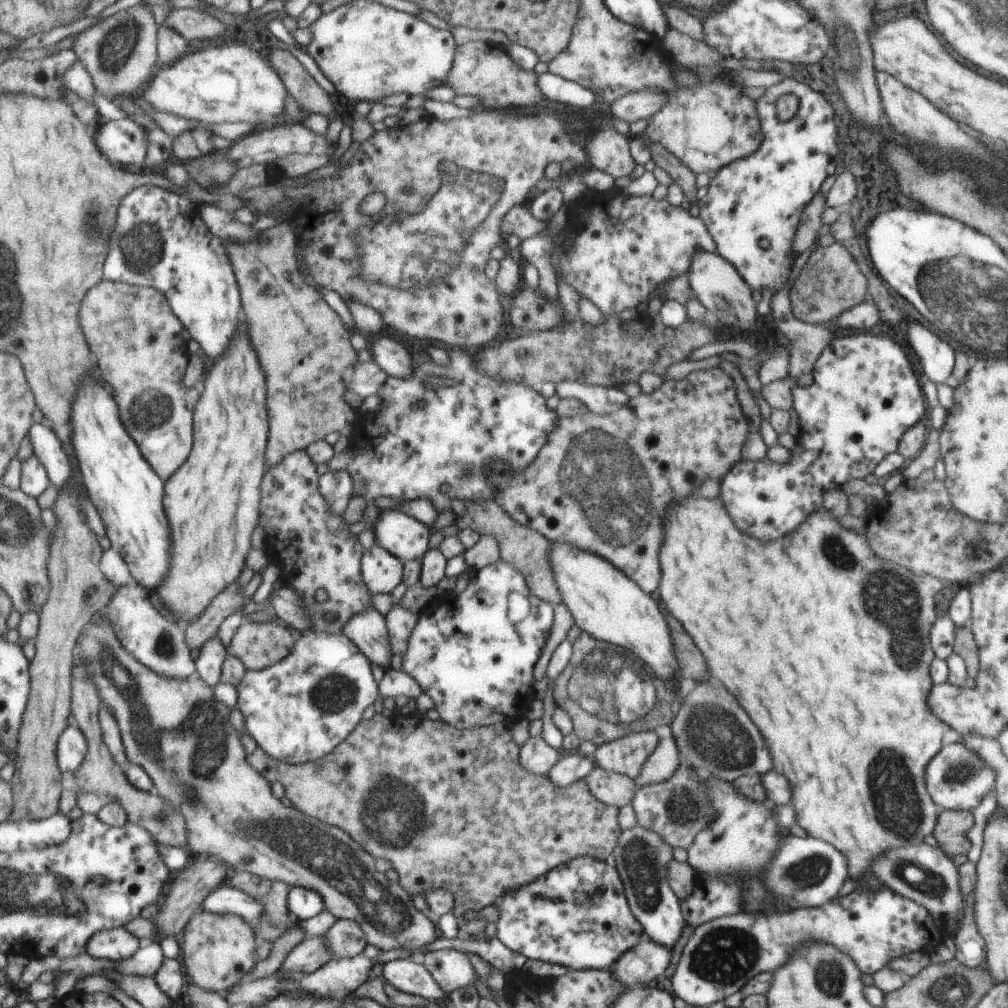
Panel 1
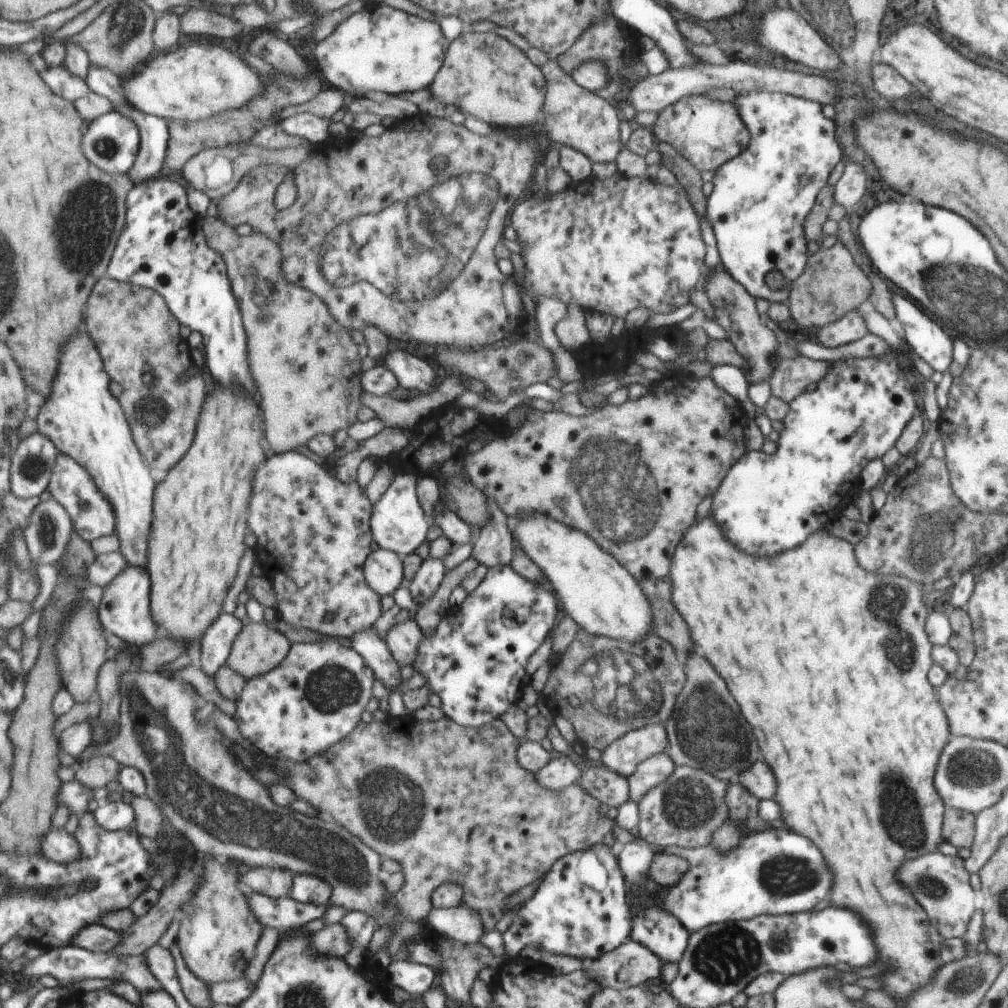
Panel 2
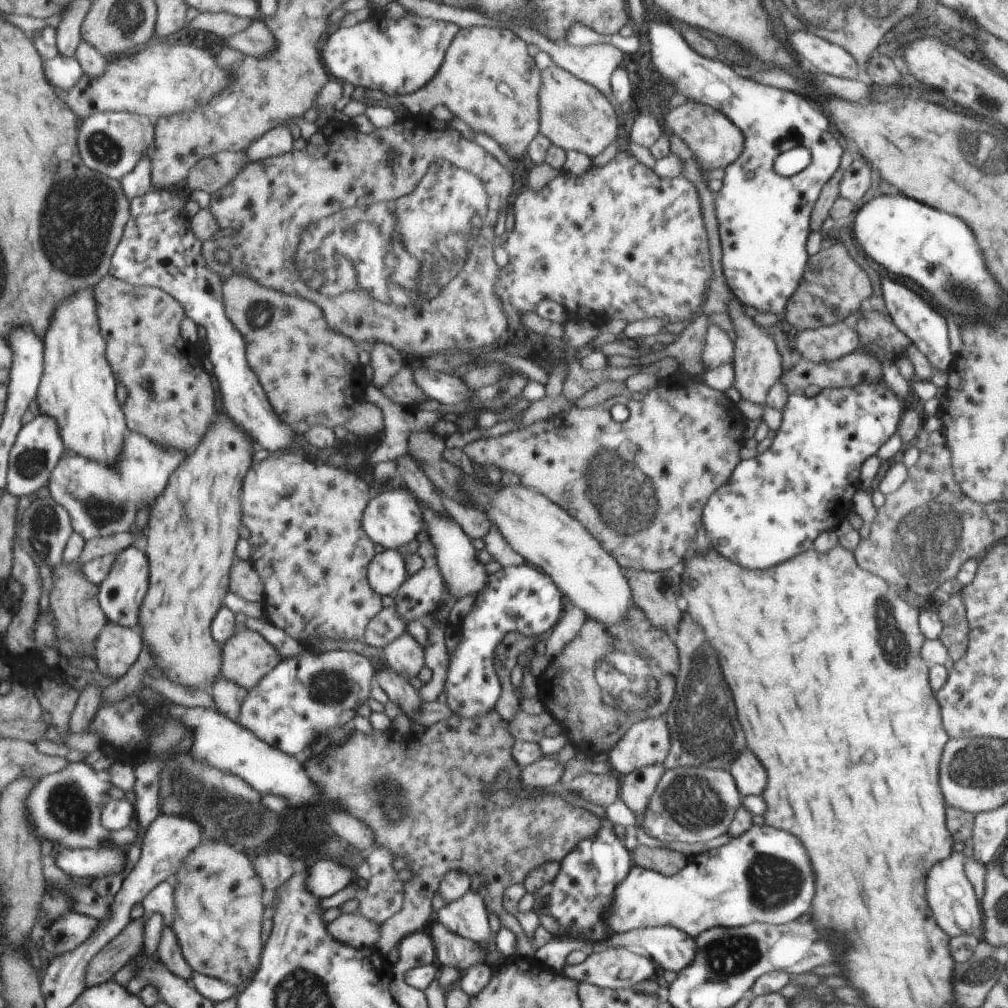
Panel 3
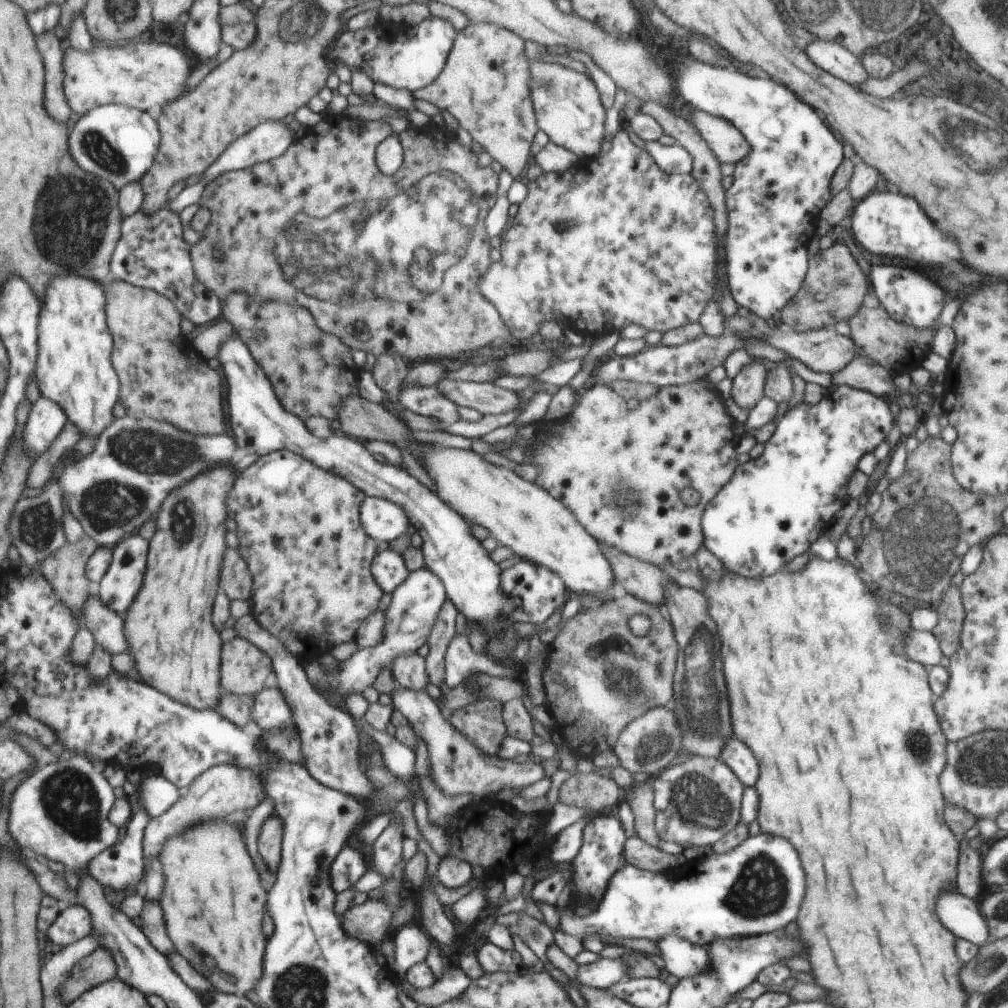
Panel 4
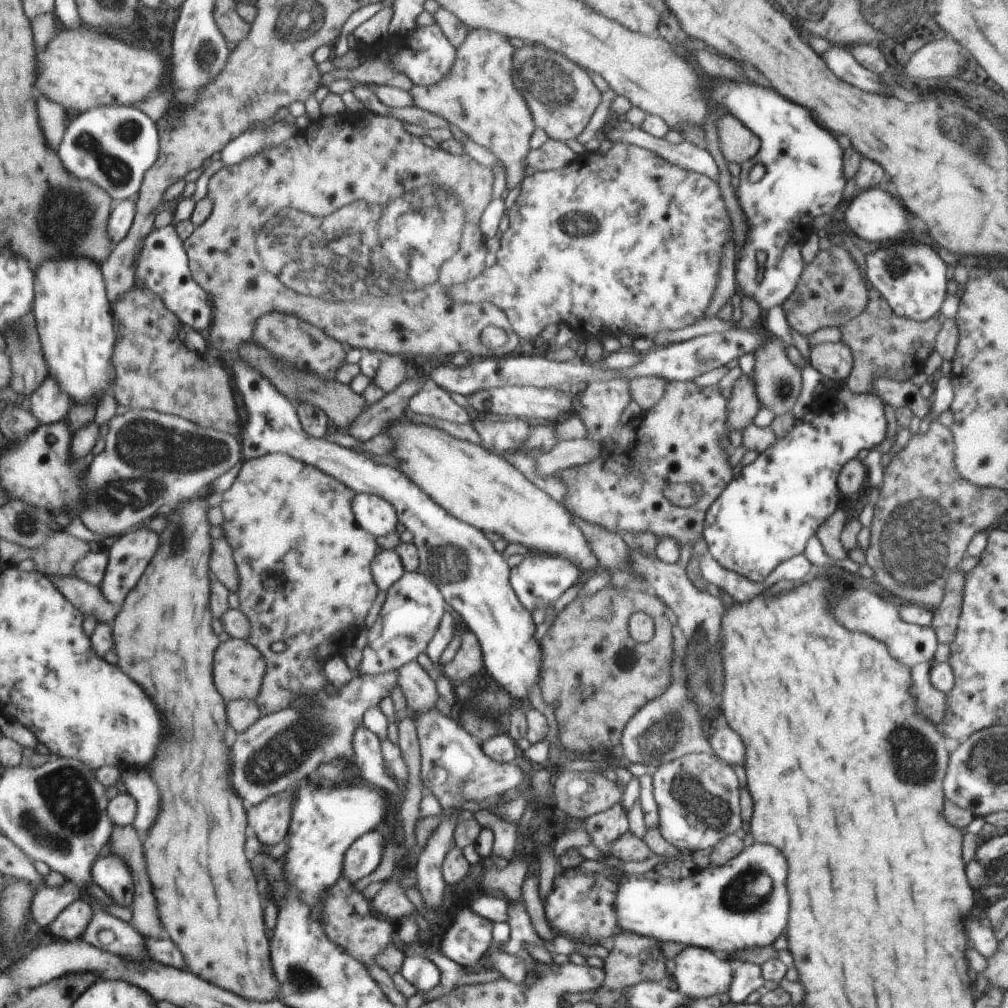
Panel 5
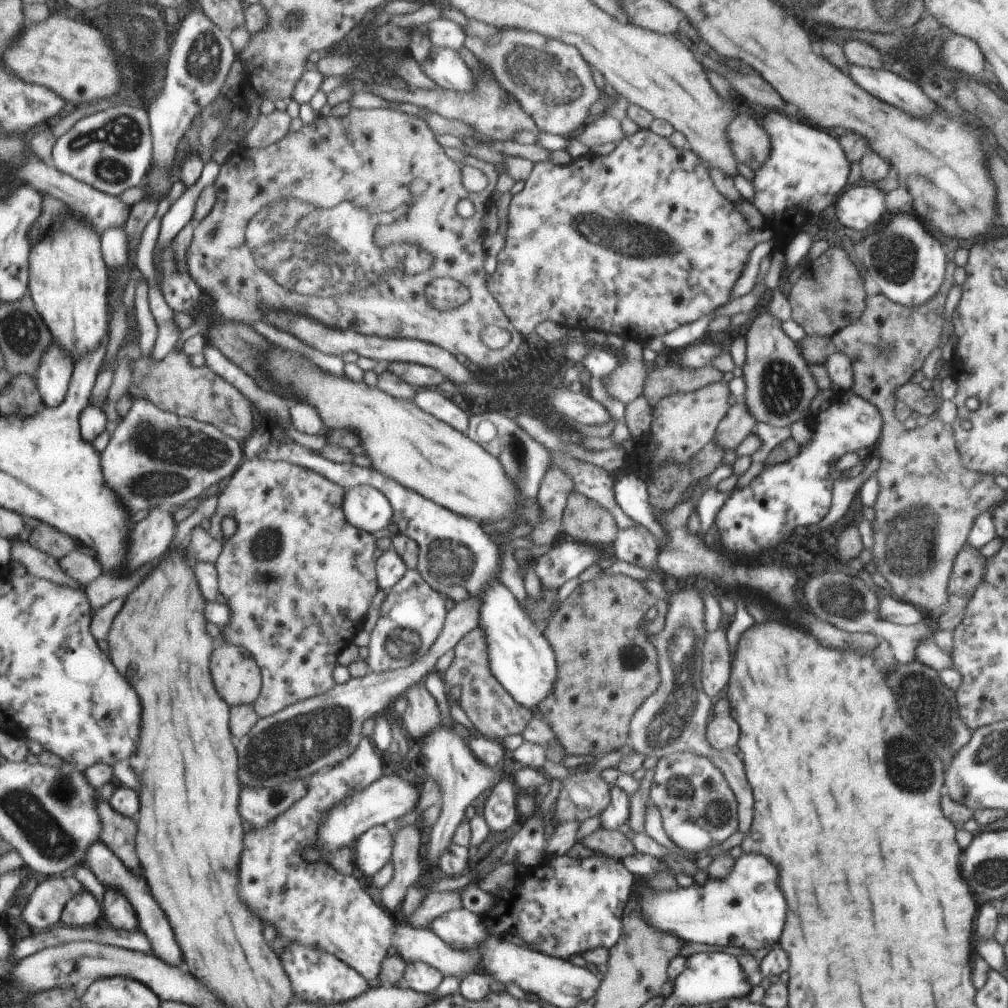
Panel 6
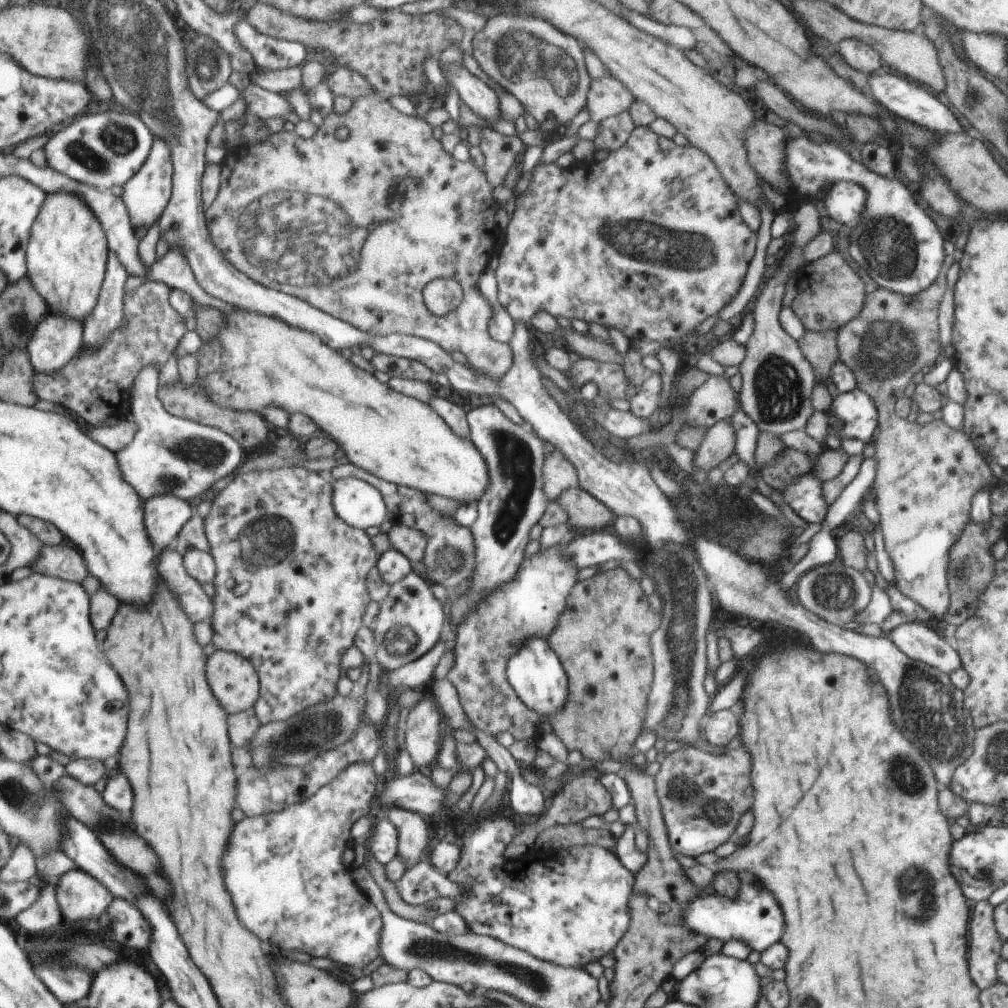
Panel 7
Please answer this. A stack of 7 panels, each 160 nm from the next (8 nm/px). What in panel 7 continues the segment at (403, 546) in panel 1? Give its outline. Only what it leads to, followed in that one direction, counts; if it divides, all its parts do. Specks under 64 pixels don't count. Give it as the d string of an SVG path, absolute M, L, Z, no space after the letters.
M345 477L334 482L333 504L336 508L337 514L346 522L349 526L357 527L363 530L374 526L377 528L383 518L385 518L385 504L383 504L383 496L380 491L375 490L374 486L367 484L364 480L357 480L357 477Z

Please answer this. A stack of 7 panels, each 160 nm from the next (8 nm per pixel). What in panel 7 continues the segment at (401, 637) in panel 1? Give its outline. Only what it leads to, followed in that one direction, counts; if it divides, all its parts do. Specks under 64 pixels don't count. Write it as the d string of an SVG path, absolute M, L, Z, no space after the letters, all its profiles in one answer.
M427 693L424 694L421 701L408 710L407 717L403 723L404 742L402 746L407 751L412 766L415 766L415 768L429 766L431 760L435 758L437 750L439 750L439 720L441 718L439 718L439 712L437 712L435 704L431 700L425 700L425 697L427 697Z

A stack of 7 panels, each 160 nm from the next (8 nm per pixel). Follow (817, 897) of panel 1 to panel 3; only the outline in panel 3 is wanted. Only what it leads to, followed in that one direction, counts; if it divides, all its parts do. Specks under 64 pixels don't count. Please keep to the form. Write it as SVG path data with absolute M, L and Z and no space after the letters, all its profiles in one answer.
M752 824L746 832L733 838L725 846L698 854L695 862L689 862L672 876L661 875L656 871L641 869L634 865L628 877L616 886L614 901L609 906L607 923L612 935L641 928L671 926L691 935L694 940L705 931L719 926L734 928L753 922L785 925L796 921L799 914L809 910L815 892L813 886L815 884L809 860L799 840L795 840L791 834L783 830L775 830L768 825Z

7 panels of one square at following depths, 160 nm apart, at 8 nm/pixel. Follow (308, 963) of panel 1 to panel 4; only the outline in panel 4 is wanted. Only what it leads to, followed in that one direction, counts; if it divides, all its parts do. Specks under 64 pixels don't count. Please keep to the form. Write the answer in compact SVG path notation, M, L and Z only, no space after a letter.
M368 898L360 905L351 904L348 907L342 918L344 929L354 939L373 948L383 940L393 913L383 899Z

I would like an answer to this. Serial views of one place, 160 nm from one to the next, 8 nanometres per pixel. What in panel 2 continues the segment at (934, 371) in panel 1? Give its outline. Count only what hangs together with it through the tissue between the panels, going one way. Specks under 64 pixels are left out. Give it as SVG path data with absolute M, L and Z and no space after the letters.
M890 293L895 318L903 328L904 339L911 352L922 358L935 372L947 372L952 361L951 340L943 329L929 320L911 300Z

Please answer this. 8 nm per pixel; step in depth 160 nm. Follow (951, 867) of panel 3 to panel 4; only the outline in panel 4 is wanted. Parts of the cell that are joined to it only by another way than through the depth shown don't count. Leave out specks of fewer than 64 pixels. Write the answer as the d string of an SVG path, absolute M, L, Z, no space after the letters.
M956 888L943 891L937 897L937 914L941 914L941 922L945 922L947 930L952 931L957 939L965 939L979 948L989 942L986 920L978 914L975 902Z

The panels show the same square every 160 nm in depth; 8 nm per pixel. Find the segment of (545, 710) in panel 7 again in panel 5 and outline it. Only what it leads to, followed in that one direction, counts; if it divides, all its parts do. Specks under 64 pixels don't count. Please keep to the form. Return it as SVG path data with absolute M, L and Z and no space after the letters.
M240 357L230 358L227 363L242 400L244 429L240 440L244 447L243 461L271 453L287 453L333 475L355 493L376 494L392 503L401 524L412 534L411 540L418 554L416 571L436 583L467 630L476 635L483 651L486 674L512 698L527 698L531 686L538 684L541 668L541 650L533 636L535 623L513 592L508 581L511 569L501 553L493 549L492 542L477 527L456 519L444 507L434 503L399 469L376 465L362 452L356 454L326 438L310 435L302 426L298 404L293 404L252 364Z

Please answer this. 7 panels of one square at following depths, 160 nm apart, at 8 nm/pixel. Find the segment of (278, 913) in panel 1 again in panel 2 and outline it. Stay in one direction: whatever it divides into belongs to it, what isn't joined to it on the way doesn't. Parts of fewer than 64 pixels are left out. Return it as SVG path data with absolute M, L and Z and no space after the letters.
M281 867L250 868L242 880L253 890L273 898L283 898L292 893L295 874Z

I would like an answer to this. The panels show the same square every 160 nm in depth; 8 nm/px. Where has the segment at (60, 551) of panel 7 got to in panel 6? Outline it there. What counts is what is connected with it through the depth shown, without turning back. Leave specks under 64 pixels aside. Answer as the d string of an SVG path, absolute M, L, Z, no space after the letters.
M79 548L73 549L67 556L60 558L59 562L61 568L83 588L98 580L105 570L97 556L85 554Z

